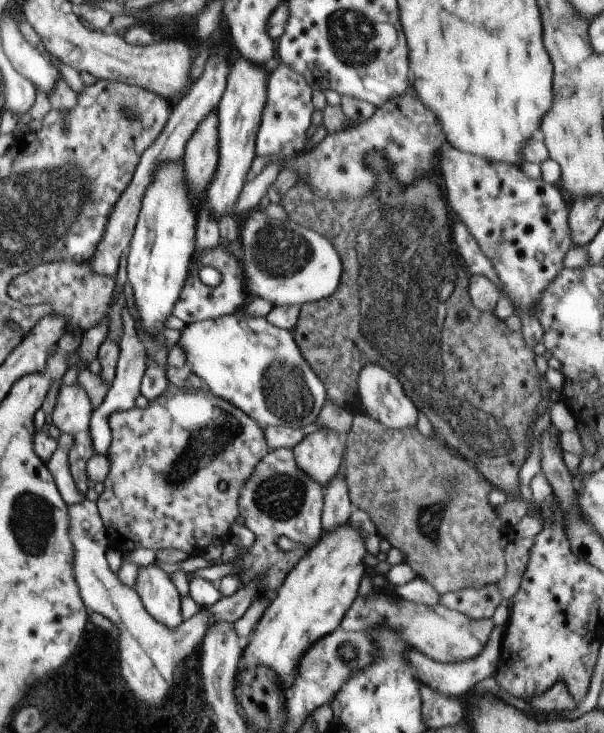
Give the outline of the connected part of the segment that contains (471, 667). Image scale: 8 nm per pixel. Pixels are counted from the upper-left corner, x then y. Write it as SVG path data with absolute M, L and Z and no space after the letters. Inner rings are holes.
M506 625L494 627L488 642L486 642L486 646L484 646L484 650L482 650L482 654L480 654L476 660L470 660L470 662L440 664L440 662L432 660L432 658L424 656L424 653L420 654L418 650L412 650L412 648L406 652L406 660L410 658L412 666L416 668L418 676L422 678L422 682L424 682L424 684L428 684L432 690L438 690L440 694L446 694L446 696L462 698L464 694L468 694L468 692L470 692L470 688L472 688L478 680L482 680L482 678L486 678L486 676L494 675L497 665L500 663L500 648L502 648L502 638L504 638L506 632Z

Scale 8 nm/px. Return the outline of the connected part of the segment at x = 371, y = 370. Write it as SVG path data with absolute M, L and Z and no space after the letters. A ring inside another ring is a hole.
M366 364L357 378L358 396L362 402L362 409L374 420L382 422L392 430L404 430L410 426L417 426L419 410L408 398L404 386L398 382L394 374L384 370L380 364Z

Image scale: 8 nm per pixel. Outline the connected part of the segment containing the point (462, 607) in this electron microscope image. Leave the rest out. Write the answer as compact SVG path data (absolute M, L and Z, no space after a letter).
M498 581L482 586L478 590L464 587L462 590L448 591L440 595L439 604L465 614L468 618L474 618L474 620L491 618L503 600L500 588L496 584Z

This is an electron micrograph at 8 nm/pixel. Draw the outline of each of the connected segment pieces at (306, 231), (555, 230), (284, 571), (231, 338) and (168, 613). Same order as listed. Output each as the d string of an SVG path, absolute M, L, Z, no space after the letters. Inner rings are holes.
M257 210L244 222L239 241L244 250L244 282L249 291L249 298L252 296L264 298L274 306L301 306L304 302L314 302L329 297L340 286L343 269L340 254L330 242L330 238L316 230L298 226L298 223L290 220L270 218L264 212Z
M448 144L440 148L438 158L444 184L446 184L446 198L452 215L462 221L473 234L480 245L484 256L492 262L500 282L502 282L503 296L516 304L515 313L520 317L524 327L520 330L526 346L531 349L541 342L544 330L530 310L544 294L546 286L564 270L564 256L575 244L569 228L569 204L558 184L550 184L542 178L528 178L516 166L494 166L474 154L462 154Z
M290 448L271 449L256 465L252 476L240 490L240 516L250 532L254 532L254 544L240 554L234 564L238 578L243 584L256 582L258 590L272 592L278 590L286 575L298 564L301 551L284 551L278 546L278 538L286 536L296 544L310 544L323 531L322 513L325 487L306 476L296 464L293 450Z
M243 309L220 318L188 323L180 330L178 346L186 355L186 364L199 376L214 396L223 398L245 412L261 428L287 426L300 428L316 423L326 402L326 388L318 375L304 360L294 334L268 322L266 317L248 316Z
M155 562L140 566L134 590L154 620L170 630L182 624L180 594L174 586L172 576Z

